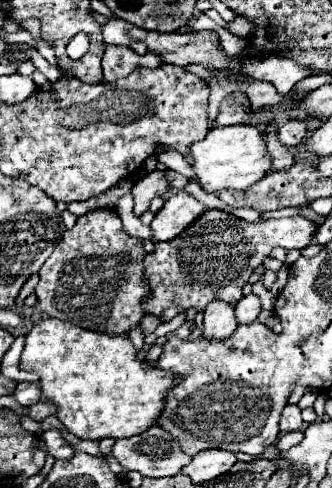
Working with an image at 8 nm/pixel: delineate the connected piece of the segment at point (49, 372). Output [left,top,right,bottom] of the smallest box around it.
[21,317,179,441]

